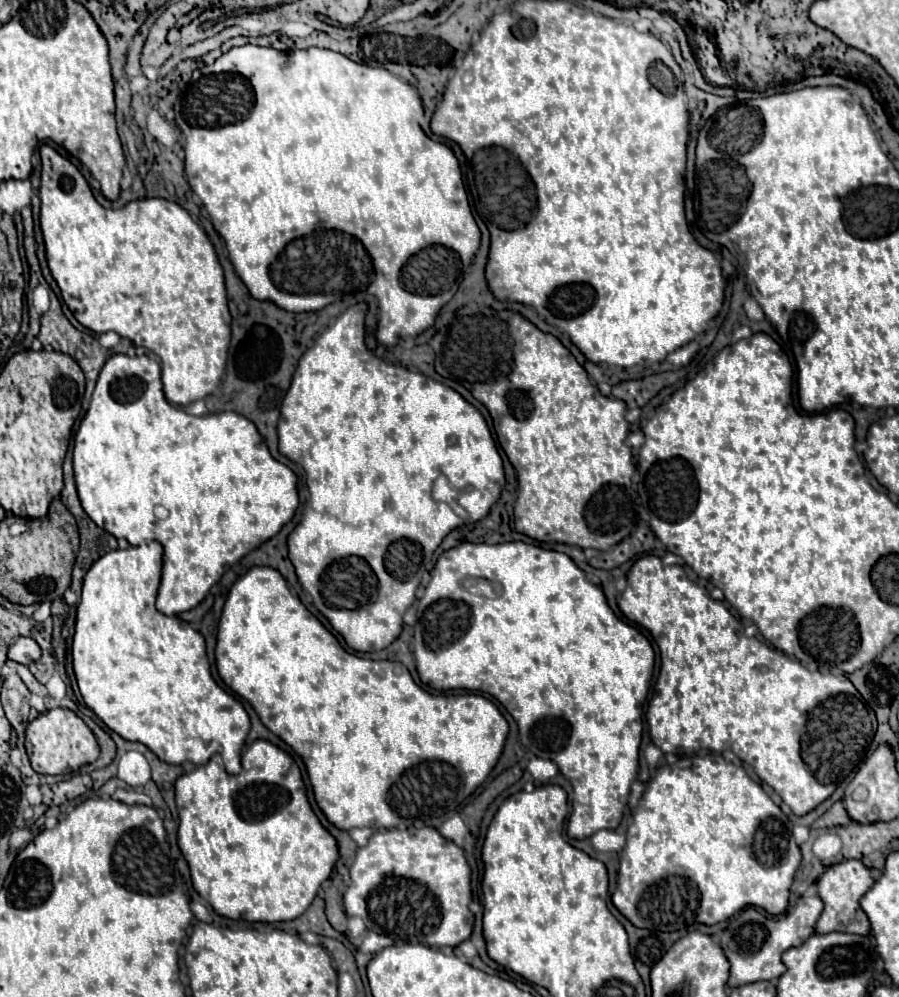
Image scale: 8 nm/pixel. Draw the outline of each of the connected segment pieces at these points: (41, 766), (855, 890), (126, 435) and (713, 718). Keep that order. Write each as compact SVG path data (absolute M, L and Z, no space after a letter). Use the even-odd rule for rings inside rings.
M54 708L44 714L40 714L36 720L32 720L26 726L26 752L30 756L32 768L38 774L70 774L82 768L84 764L90 764L98 758L100 748L92 734L92 730L78 718L74 712L66 708Z
M844 860L840 864L832 864L818 880L818 896L824 902L824 910L816 922L816 934L828 932L844 932L844 934L868 934L870 922L862 912L858 900L872 886L872 874L860 860Z
M114 354L102 368L100 378L96 382L90 408L86 416L80 422L80 428L74 436L74 482L78 488L78 498L82 502L84 512L100 526L102 530L110 532L116 538L128 540L131 546L138 546L151 541L160 542L164 548L162 556L162 582L158 588L158 598L156 598L156 610L162 614L180 614L186 610L192 610L196 604L202 602L202 598L208 594L212 584L216 584L222 578L222 572L234 566L240 558L244 558L248 552L270 540L296 512L298 508L298 490L296 490L296 476L294 472L276 462L262 436L258 434L256 426L248 420L242 418L236 412L222 412L222 414L206 414L206 416L190 416L184 414L182 410L174 408L162 392L162 382L160 382L160 366L156 360L148 356L126 356L126 354Z
M642 556L634 562L634 566L628 572L628 586L626 590L620 594L618 598L618 608L620 612L634 624L646 628L652 638L656 640L658 648L660 648L660 674L656 680L656 696L650 700L648 710L646 710L646 722L648 722L648 730L652 736L652 742L664 752L664 754L688 754L688 752L698 752L702 748L706 750L732 750L740 760L744 760L746 764L750 764L754 768L754 772L758 774L758 778L762 782L766 782L768 786L772 786L772 790L792 808L792 812L796 816L804 816L810 810L814 810L820 802L824 802L834 788L846 780L858 766L860 762L866 758L868 746L874 738L876 732L876 724L874 724L874 712L866 706L866 702L860 698L858 690L852 686L852 682L844 676L832 676L832 674L820 674L820 672L810 672L808 668L800 666L798 660L788 658L782 652L776 652L772 648L768 648L764 642L758 642L756 638L748 638L742 630L742 622L738 626L738 618L734 618L728 608L722 602L716 602L708 596L708 592L704 588L700 588L698 584L694 584L692 580L688 580L686 572L682 566L664 566L660 562L660 558L656 556Z

